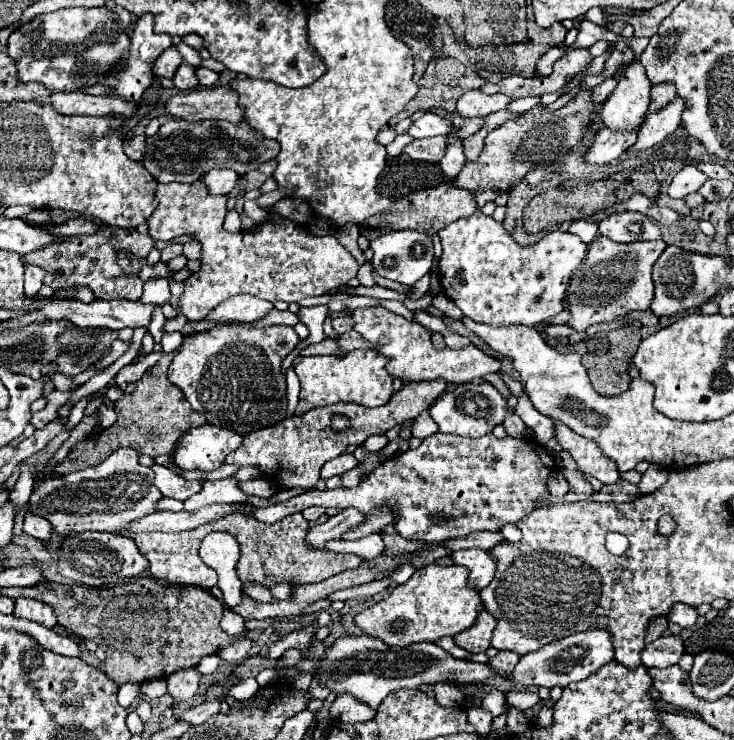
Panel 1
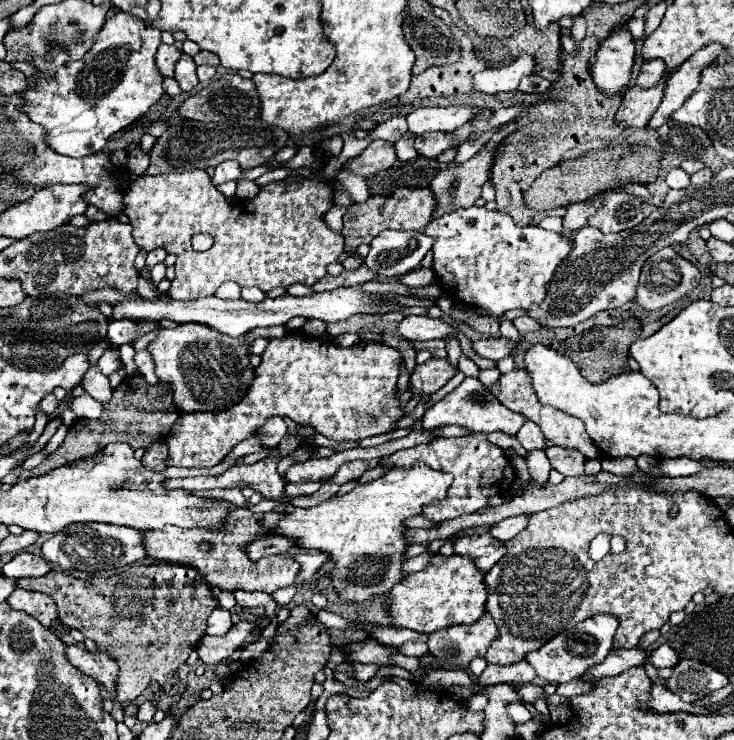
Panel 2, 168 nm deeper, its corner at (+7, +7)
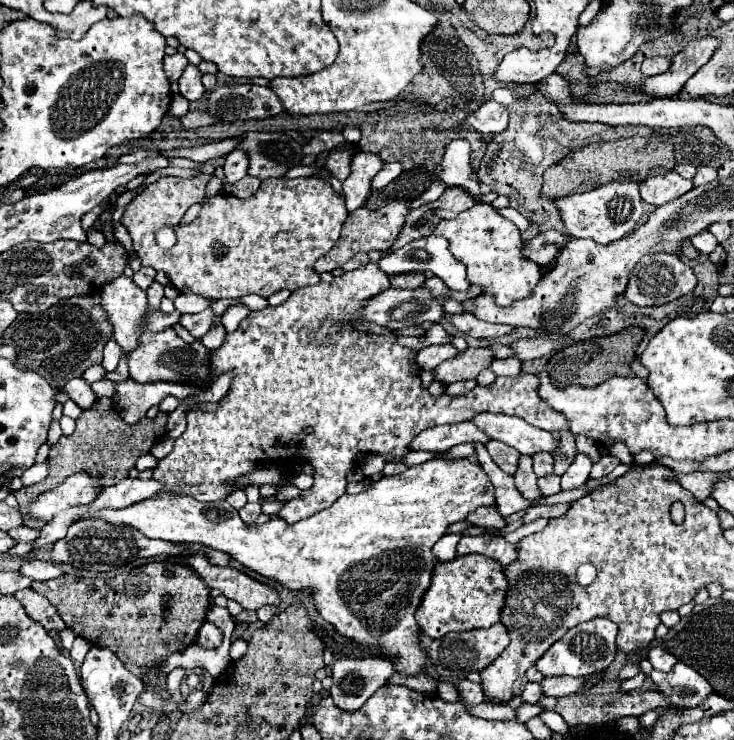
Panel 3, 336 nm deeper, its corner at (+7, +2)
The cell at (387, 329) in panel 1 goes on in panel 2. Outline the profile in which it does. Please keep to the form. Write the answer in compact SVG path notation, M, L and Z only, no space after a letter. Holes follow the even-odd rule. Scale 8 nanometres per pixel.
M492 337L492 339L486 339L486 341L474 341L472 349L480 357L486 357L486 359L492 359L492 361L500 361L502 357L512 353L514 343L510 343L504 337Z

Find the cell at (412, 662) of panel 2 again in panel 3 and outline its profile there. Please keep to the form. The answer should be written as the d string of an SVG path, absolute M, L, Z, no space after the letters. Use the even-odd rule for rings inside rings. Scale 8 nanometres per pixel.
M340 658L332 664L332 688L330 696L334 698L334 704L340 706L344 712L356 712L362 708L362 704L380 688L386 684L386 680L392 676L394 666L388 660L382 658Z

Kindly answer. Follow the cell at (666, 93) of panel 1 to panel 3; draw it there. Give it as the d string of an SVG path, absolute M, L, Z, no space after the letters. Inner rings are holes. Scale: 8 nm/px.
M652 56L652 58L646 58L642 62L642 74L648 78L648 76L656 76L656 74L664 74L668 68L670 68L672 60L666 58L666 56Z

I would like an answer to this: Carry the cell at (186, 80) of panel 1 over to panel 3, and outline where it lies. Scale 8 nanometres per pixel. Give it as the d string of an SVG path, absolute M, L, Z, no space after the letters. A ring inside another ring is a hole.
M188 64L186 70L184 70L184 74L182 74L182 78L180 78L180 82L178 82L180 94L182 94L186 100L192 102L192 100L200 100L200 98L204 96L206 90L204 90L200 78L202 78L202 72L198 70L198 66Z

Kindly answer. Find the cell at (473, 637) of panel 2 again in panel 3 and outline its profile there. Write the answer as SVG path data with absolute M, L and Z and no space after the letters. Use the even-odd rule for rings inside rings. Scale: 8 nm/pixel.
M498 622L486 630L470 630L470 632L458 632L458 634L450 632L438 640L432 640L426 652L440 680L458 682L458 680L464 680L470 672L482 672L486 666L490 666L502 654L508 642L510 642L510 636L506 632L506 626Z

